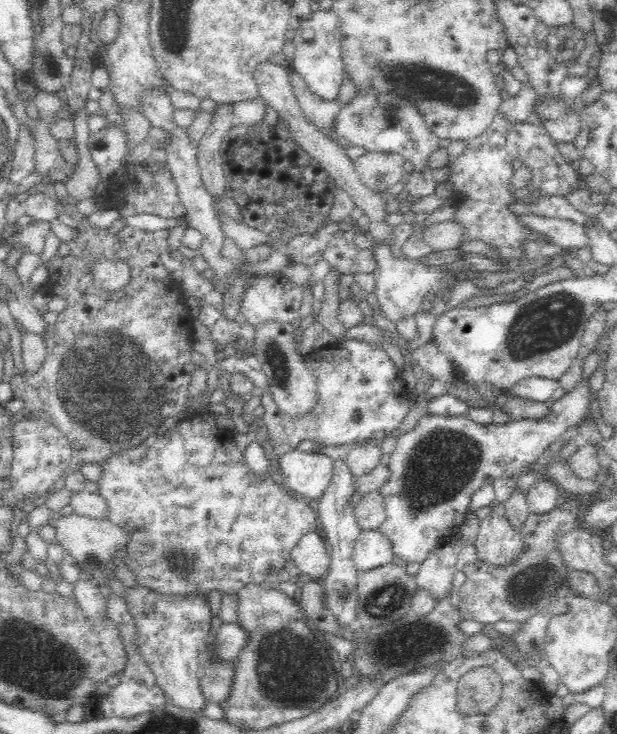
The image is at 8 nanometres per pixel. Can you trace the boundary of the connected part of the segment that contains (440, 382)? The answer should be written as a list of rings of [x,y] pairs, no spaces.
[[[434,342],[422,344],[410,353],[418,367],[430,373],[429,388],[423,393],[430,400],[447,393],[448,383],[456,377],[453,362]]]

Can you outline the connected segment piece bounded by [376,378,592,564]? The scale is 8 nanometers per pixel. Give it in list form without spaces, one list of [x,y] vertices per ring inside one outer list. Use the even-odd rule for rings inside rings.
[[[581,378],[570,392],[565,392],[560,400],[554,402],[551,416],[545,420],[523,419],[484,426],[468,417],[440,414],[422,416],[412,430],[398,436],[386,466],[389,472],[388,478],[376,490],[385,506],[384,522],[381,522],[376,529],[392,545],[395,558],[401,564],[406,562],[420,564],[434,550],[449,542],[449,538],[458,532],[459,526],[466,520],[472,496],[484,483],[492,483],[500,477],[517,479],[522,474],[537,473],[534,464],[544,454],[544,450],[552,442],[556,442],[570,426],[574,426],[576,421],[585,419],[588,407],[591,406],[590,396],[592,396],[590,378]]]

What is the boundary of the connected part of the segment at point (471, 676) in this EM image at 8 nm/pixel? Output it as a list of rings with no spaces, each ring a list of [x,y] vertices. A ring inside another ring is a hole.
[[[492,667],[469,670],[457,684],[458,714],[487,713],[500,700],[503,684]]]

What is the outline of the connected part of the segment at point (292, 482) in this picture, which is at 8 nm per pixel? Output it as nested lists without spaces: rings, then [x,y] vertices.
[[[294,447],[277,456],[285,487],[314,504],[324,494],[333,477],[332,458]]]

